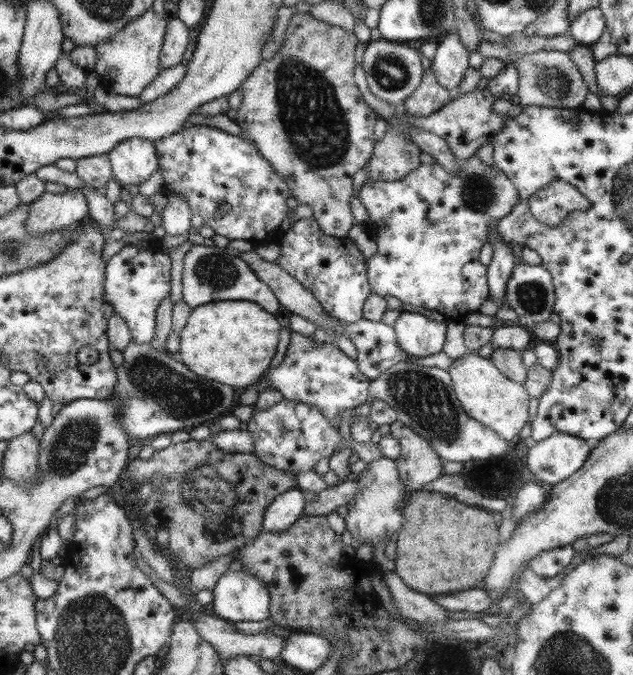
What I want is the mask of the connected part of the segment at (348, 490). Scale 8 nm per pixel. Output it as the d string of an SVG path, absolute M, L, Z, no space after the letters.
M343 481L317 493L304 507L305 516L327 516L338 506L348 506L358 491L356 481Z

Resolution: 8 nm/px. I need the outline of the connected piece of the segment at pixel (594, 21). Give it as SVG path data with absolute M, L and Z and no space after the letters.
M597 6L588 8L570 24L569 35L579 45L596 43L604 35L605 24L603 13Z

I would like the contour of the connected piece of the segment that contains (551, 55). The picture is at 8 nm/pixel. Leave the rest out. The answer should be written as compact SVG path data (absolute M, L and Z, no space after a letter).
M537 51L514 54L510 62L518 72L516 94L518 108L528 106L551 107L556 110L581 108L585 96L589 94L587 85L569 55L557 51Z

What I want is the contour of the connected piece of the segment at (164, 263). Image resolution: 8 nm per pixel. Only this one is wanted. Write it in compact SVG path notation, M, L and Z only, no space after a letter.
M125 244L122 249L111 257L104 268L104 302L108 302L112 308L112 314L120 316L128 326L132 342L135 344L148 343L155 335L156 310L160 302L169 296L169 268L171 262L165 252L159 250L159 246L153 246L151 250Z

